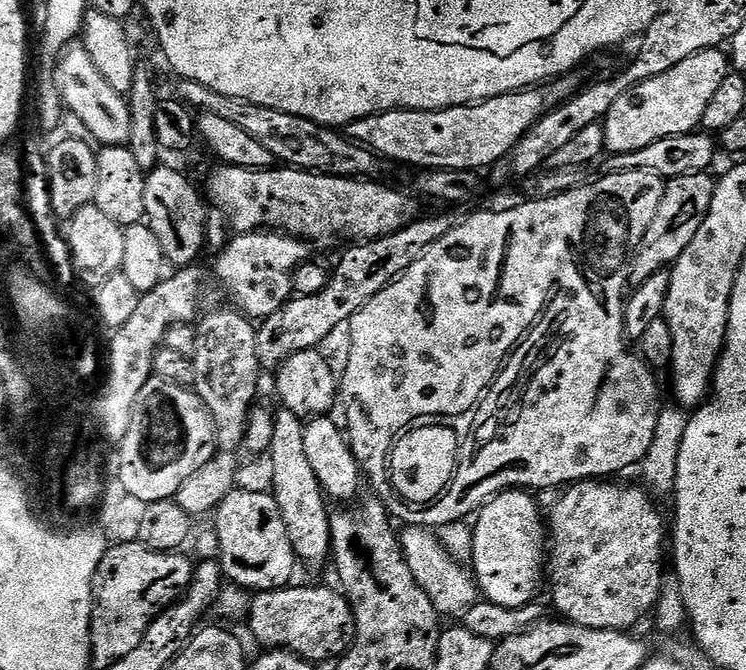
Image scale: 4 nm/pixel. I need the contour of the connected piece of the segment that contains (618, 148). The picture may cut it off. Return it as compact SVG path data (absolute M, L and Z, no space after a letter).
M708 48L686 58L686 62L678 62L674 70L666 70L666 74L658 74L658 78L650 78L622 94L602 121L605 149L612 154L633 152L650 146L650 142L658 142L658 138L697 131L710 98L722 86L722 78L730 74L729 57L722 53L720 48Z

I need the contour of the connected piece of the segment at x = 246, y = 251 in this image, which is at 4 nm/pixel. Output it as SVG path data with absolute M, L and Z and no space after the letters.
M279 230L242 232L233 237L217 251L221 252L216 256L216 276L232 295L231 303L245 316L259 322L292 299L292 275L298 265L309 259L309 245Z

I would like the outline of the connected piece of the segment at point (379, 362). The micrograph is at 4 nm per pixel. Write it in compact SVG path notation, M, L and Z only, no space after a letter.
M635 168L635 169L634 169L634 170L630 170L630 171L629 171L629 172L609 172L609 173L607 173L607 174L604 174L604 175L601 175L601 176L600 176L600 177L599 177L599 178L600 178L600 179L601 179L601 180L596 180L596 181L594 181L594 182L593 182L593 184L591 184L591 182L585 182L585 183L583 183L583 184L581 184L581 185L580 185L580 187L578 187L578 188L571 188L571 190L570 190L570 191L568 191L568 192L563 192L563 193L562 193L562 194L558 194L558 195L557 195L557 196L546 196L546 197L543 197L543 198L528 198L528 199L525 199L525 200L524 200L524 201L523 201L523 202L524 202L524 203L525 203L525 204L520 204L520 205L518 205L518 206L517 206L517 208L504 208L504 209L502 209L502 210L501 210L501 212L476 212L476 213L474 213L474 214L473 214L473 216L468 216L468 217L466 217L466 218L465 218L465 220L464 220L464 217L463 217L463 219L461 219L461 220L460 220L460 221L459 221L459 222L458 222L458 223L456 223L456 225L454 225L454 227L453 227L453 228L452 228L452 229L450 229L450 231L448 231L448 232L447 232L447 234L446 234L446 235L444 235L444 236L443 236L443 237L442 237L442 238L438 238L438 242L434 242L434 243L433 243L433 244L432 244L432 245L430 245L430 246L429 246L429 247L428 247L428 248L427 248L427 250L425 250L425 252L424 252L424 253L422 253L422 255L421 255L421 256L419 256L419 258L417 258L417 259L416 259L416 260L415 260L415 262L414 262L414 263L412 263L412 265L411 265L411 266L409 266L409 267L408 267L408 268L407 268L407 269L406 269L406 270L405 270L405 271L404 271L404 272L403 272L403 273L402 273L402 275L401 275L401 276L399 276L399 277L398 277L398 278L397 278L397 280L393 280L393 281L392 281L392 283L391 283L391 284L389 284L389 285L388 285L388 287L387 287L387 288L384 288L384 289L382 289L382 290L381 290L381 291L380 291L380 292L379 292L379 293L377 293L377 295L376 295L376 296L375 296L375 297L373 297L373 299L372 299L372 300L371 300L371 301L369 301L369 303L368 303L368 304L366 304L366 305L364 305L364 306L362 306L362 307L361 307L361 308L360 308L360 309L359 309L359 310L357 310L357 312L356 312L356 313L354 313L354 314L353 314L353 316L352 316L352 319L351 319L351 321L350 321L350 323L349 323L349 324L348 324L348 325L347 325L347 328L346 328L346 331L348 331L348 361L346 361L346 362L345 362L345 364L344 364L344 372L343 372L343 368L342 368L342 379L341 379L341 380L340 380L340 381L339 381L339 384L338 384L338 392L339 392L339 395L340 395L340 396L341 396L341 397L342 397L342 404L343 404L343 400L344 400L344 416L345 416L345 418L346 418L346 419L348 419L348 424L347 424L347 423L346 423L346 435L347 435L347 437L348 437L348 442L349 442L349 444L351 444L351 445L352 445L352 452L353 452L353 454L355 454L355 456L356 456L356 462L357 462L357 464L359 464L359 465L360 465L360 467L361 467L361 469L362 469L362 472L363 472L363 475L364 475L364 476L365 476L365 477L366 477L366 480L367 480L367 483L368 483L368 480L369 480L369 482L370 482L370 483L372 483L372 488L371 488L371 491L372 491L372 492L373 492L373 493L375 493L375 495L377 495L377 496L379 496L379 498L380 498L380 501L382 501L382 502L383 502L383 504L384 504L384 506L385 506L385 508L387 508L387 509L388 509L388 511L389 511L389 513L391 513L391 515L392 515L392 516L393 516L393 517L395 517L395 519L396 519L396 520L397 520L397 521L399 521L399 520L398 520L398 519L400 519L400 520L405 520L405 521L404 521L404 522L403 522L403 523L404 523L404 524L405 524L405 525L408 525L408 526L419 526L419 527L422 527L422 528L427 528L427 529L429 529L429 530L437 530L437 529L438 529L438 528L440 528L440 527L442 527L442 526L443 526L443 525L444 525L444 524L447 524L447 522L449 522L449 521L463 521L463 520L464 520L464 519L465 519L465 516L466 516L466 515L464 515L464 512L472 512L472 513L471 513L471 514L476 514L476 513L479 513L479 511L480 511L480 509L481 509L481 508L483 508L483 507L484 507L484 505L485 505L485 504L487 504L487 503L488 503L488 501L489 501L489 500L491 500L491 499L492 499L492 497L494 497L494 496L498 496L498 495L500 495L500 493L502 493L502 492L507 492L507 491L509 491L509 490L533 490L533 489L532 489L532 488L552 488L552 487L554 487L554 486L555 486L555 484L560 484L560 485L559 485L559 486L567 486L567 485L570 485L570 484L575 484L575 483L576 483L576 481L578 481L578 480L591 480L591 479L593 479L593 476L594 476L594 474L604 474L604 473L600 473L600 472L624 472L624 471L626 471L626 470L627 470L627 468L632 468L632 467L633 467L633 468L632 468L632 469L635 469L635 468L636 468L636 467L637 467L637 465L639 465L639 464L640 464L640 463L641 463L641 460L642 460L642 458L643 458L643 457L644 457L644 455L645 455L645 454L646 454L646 450L650 450L650 442L654 442L654 429L655 429L655 428L656 428L656 427L658 427L658 414L659 414L659 413L660 413L660 409L661 409L661 407L662 407L662 401L660 401L660 392L659 392L659 390L658 390L658 389L656 389L656 380L655 380L655 378L654 378L654 377L652 377L652 376L655 376L655 375L654 375L654 372L653 372L653 369L651 369L651 368L649 368L649 366L648 366L648 363L647 363L647 362L645 362L645 360L642 360L642 359L640 359L640 357L639 357L639 355L636 355L636 354L633 354L633 353L632 353L632 356L631 356L631 354L630 354L630 353L628 353L628 347L630 347L630 344L629 344L629 341L628 341L628 340L627 340L627 339L626 339L626 337L625 337L625 335L624 335L624 302L625 302L625 299L626 299L626 289L627 289L627 288L628 288L628 287L629 287L629 284L630 284L630 269L631 269L631 266L632 266L632 257L633 257L633 256L635 256L635 255L636 255L636 247L638 247L638 245L640 245L640 243L641 243L641 242L642 242L642 238L643 238L643 237L644 237L644 235L645 235L645 234L646 234L646 226L650 226L650 222L651 222L651 221L652 221L652 219L653 219L653 218L654 218L654 214L655 214L655 212L656 212L656 211L658 211L658 202L662 202L662 194L663 194L663 193L664 193L664 186L665 186L665 183L666 183L666 181L665 181L665 179L664 179L664 177L662 177L662 176L660 176L660 175L659 175L659 174L658 174L658 173L657 173L657 172L647 172L647 171L646 171L646 170L642 170L642 169L641 169L641 168Z

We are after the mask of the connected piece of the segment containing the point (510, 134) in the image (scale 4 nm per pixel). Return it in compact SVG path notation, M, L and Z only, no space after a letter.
M557 78L547 86L533 86L521 88L519 92L507 92L489 100L481 100L474 104L463 104L457 108L443 108L433 112L416 112L412 108L398 108L391 112L378 112L374 116L367 116L347 125L347 135L357 140L359 144L372 149L377 157L397 160L400 164L413 164L416 170L435 170L449 168L459 172L469 170L487 170L498 163L514 146L514 142L521 140L528 133L530 126L543 118L550 106L555 106L573 95L574 87L568 78Z

